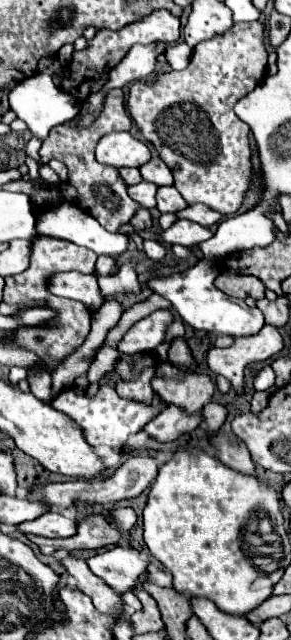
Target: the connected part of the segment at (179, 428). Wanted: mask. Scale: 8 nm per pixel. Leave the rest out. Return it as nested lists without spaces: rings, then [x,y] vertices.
[[[167,405],[157,417],[153,417],[143,431],[159,441],[159,443],[167,443],[167,441],[175,441],[179,439],[183,433],[193,431],[195,427],[199,427],[201,423],[201,415],[187,415],[185,411],[181,411],[175,405]]]

